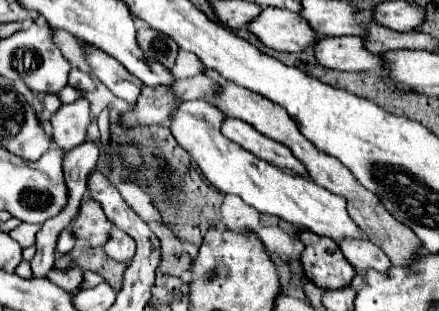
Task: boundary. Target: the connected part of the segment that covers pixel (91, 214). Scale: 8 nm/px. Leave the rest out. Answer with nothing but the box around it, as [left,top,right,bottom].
[70,200,114,246]

